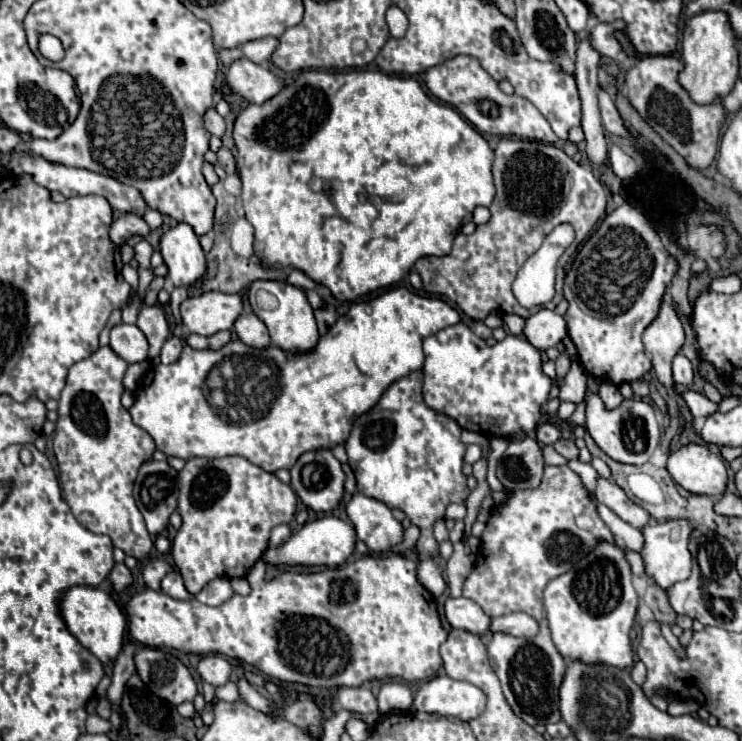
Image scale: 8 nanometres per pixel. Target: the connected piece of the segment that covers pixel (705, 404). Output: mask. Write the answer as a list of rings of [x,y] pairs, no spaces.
[[[686,389],[682,397],[693,417],[708,417],[718,411],[716,403],[692,389]]]

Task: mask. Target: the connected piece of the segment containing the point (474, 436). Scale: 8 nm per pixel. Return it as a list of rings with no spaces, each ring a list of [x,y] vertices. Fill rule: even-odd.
[[[462,431],[462,441],[466,443],[466,445],[470,445],[470,443],[478,443],[478,445],[482,445],[482,449],[484,449],[484,457],[488,455],[488,439],[484,437],[484,435],[480,435],[480,433],[474,433],[474,431]]]

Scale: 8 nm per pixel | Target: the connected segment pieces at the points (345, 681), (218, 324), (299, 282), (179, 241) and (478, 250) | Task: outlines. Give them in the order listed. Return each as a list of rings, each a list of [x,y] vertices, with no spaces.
[[[402,555],[382,559],[360,557],[338,569],[308,575],[286,571],[254,587],[250,595],[242,597],[234,593],[218,607],[208,607],[196,599],[178,601],[148,587],[134,593],[124,607],[128,613],[130,639],[144,647],[166,647],[194,655],[226,655],[282,683],[300,683],[320,689],[358,687],[364,681],[388,677],[400,677],[408,683],[430,679],[442,665],[438,649],[448,637],[440,625],[434,597],[416,579],[416,563]]]
[[[208,291],[200,297],[190,297],[180,307],[182,321],[188,327],[190,333],[198,333],[204,337],[210,337],[222,329],[232,329],[234,321],[242,315],[242,297],[240,295],[226,295],[220,291]]]
[[[293,269],[285,280],[286,283],[294,285],[303,290],[311,290],[319,285],[312,281],[306,274],[302,271]]]
[[[178,223],[160,239],[160,253],[168,265],[168,279],[174,287],[198,281],[206,273],[204,251],[190,225]]]
[[[500,139],[494,149],[494,185],[496,197],[490,205],[492,219],[478,225],[472,235],[458,233],[448,257],[422,257],[414,265],[426,293],[442,299],[446,295],[450,303],[474,321],[484,321],[492,311],[520,317],[534,315],[540,307],[522,309],[512,293],[512,281],[524,265],[524,259],[536,253],[544,237],[560,223],[570,223],[576,231],[574,247],[568,249],[570,257],[600,221],[608,203],[602,183],[594,181],[592,173],[588,185],[576,193],[566,153],[540,141]]]

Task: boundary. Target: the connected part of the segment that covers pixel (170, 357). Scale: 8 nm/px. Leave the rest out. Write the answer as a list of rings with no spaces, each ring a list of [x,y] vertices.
[[[170,337],[170,339],[164,343],[164,347],[162,347],[160,361],[162,361],[164,365],[174,363],[174,361],[180,357],[180,353],[182,353],[182,341],[180,341],[178,337]]]

